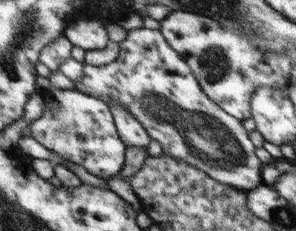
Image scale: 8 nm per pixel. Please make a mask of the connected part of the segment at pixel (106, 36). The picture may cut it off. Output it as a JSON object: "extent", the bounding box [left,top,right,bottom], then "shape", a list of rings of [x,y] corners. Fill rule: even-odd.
{"extent":[67,19,110,50],"shape":[[[82,19],[68,28],[67,36],[76,46],[87,50],[106,49],[110,45],[110,33],[100,19]]]}

